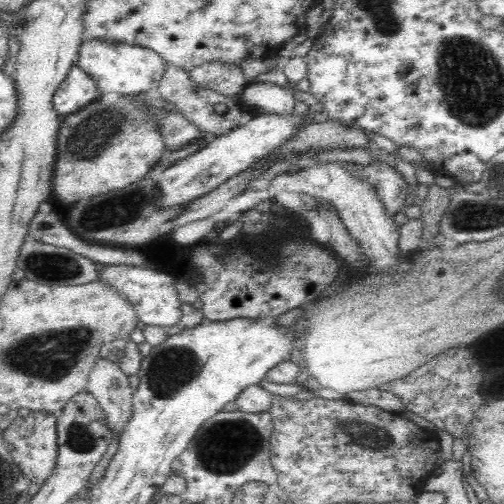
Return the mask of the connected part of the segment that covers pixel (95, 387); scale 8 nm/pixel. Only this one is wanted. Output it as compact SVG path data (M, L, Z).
M98 356L92 368L87 390L106 413L108 427L120 437L131 416L133 392L128 377L116 362Z

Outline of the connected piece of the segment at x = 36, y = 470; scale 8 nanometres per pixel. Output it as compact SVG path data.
M32 411L25 418L17 417L2 432L5 448L21 474L38 487L44 486L46 480L54 474L58 466L58 432L57 414Z

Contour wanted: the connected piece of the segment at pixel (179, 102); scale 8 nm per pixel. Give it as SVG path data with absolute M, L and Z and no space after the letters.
M166 64L157 90L160 98L164 99L166 103L170 103L174 110L180 111L189 121L197 124L202 133L219 137L246 124L251 119L248 112L245 111L242 114L240 104L209 88L199 88L190 78L189 72L180 67Z

